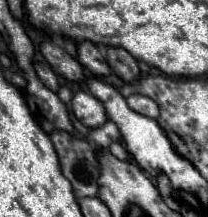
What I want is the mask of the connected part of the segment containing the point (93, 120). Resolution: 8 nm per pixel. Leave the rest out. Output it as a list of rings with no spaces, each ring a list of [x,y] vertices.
[[[79,91],[75,93],[73,101],[71,101],[71,107],[73,107],[73,113],[75,117],[85,125],[85,127],[101,127],[105,121],[107,121],[107,115],[105,115],[105,109],[103,105],[99,103],[99,99],[95,99],[91,93],[87,91]]]

